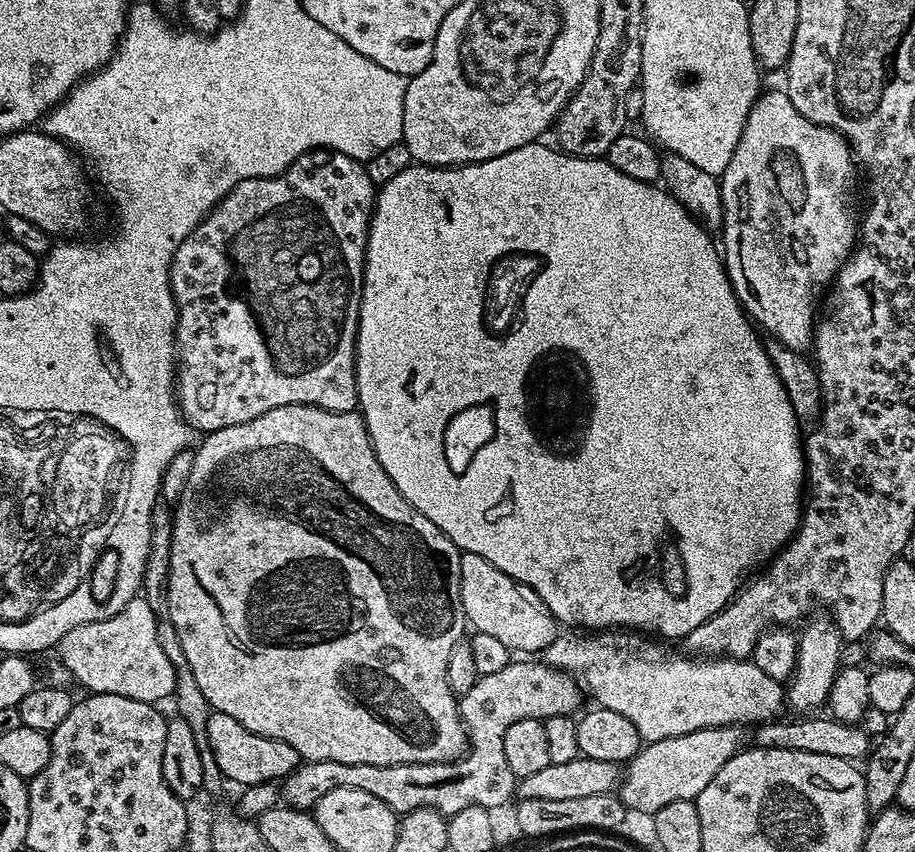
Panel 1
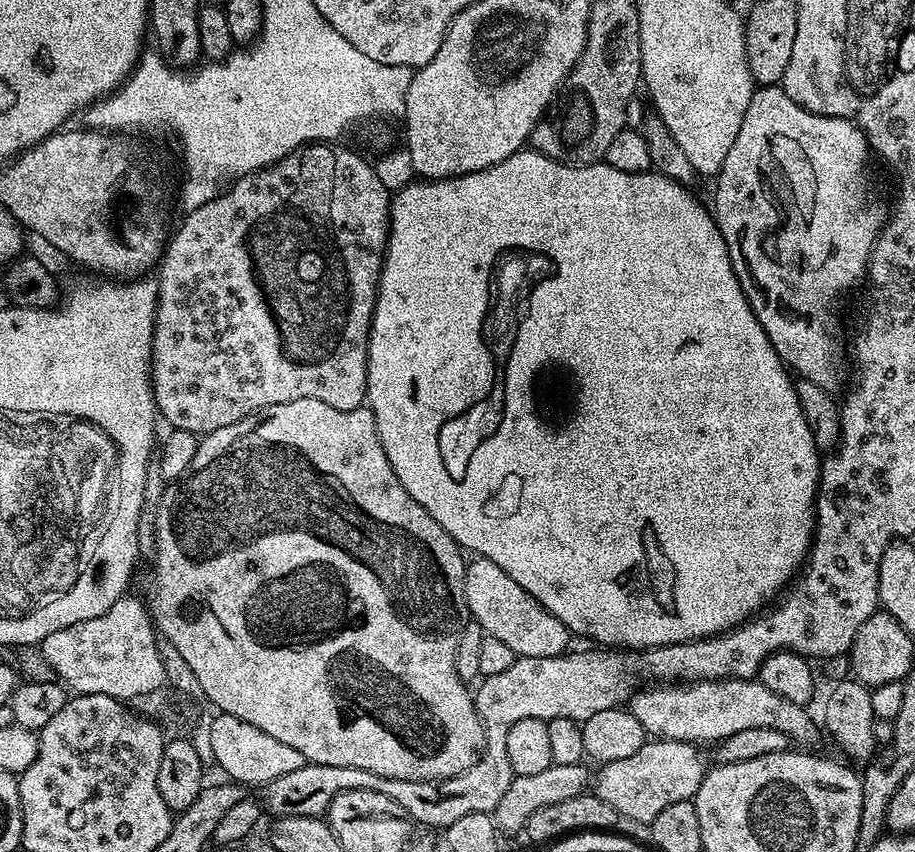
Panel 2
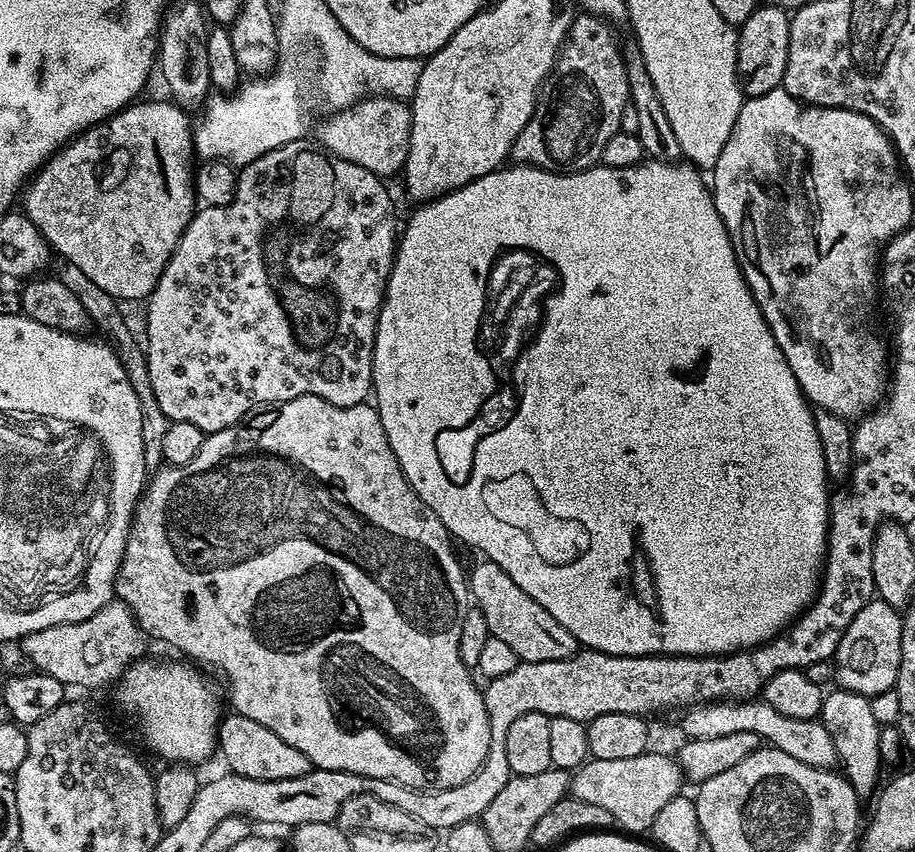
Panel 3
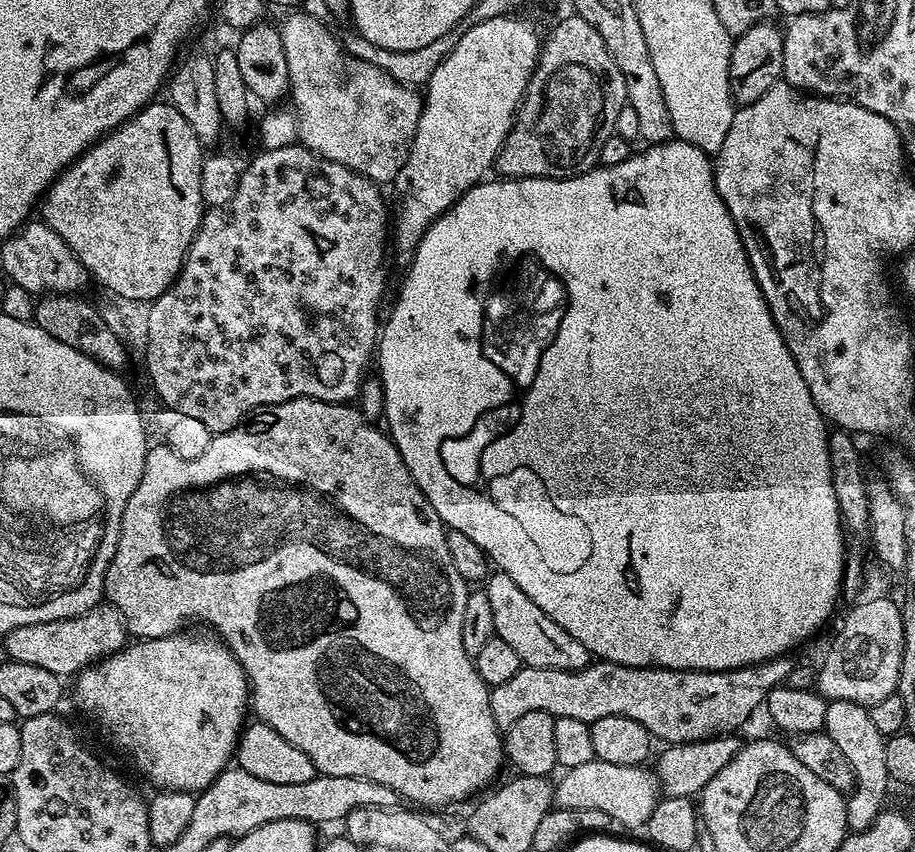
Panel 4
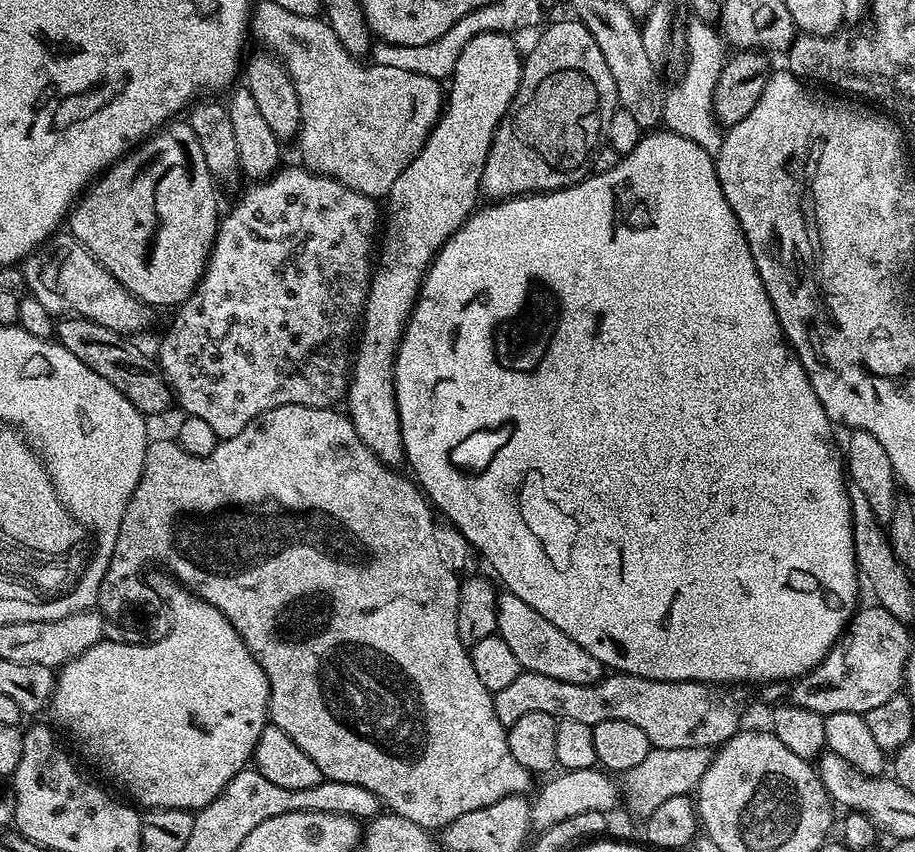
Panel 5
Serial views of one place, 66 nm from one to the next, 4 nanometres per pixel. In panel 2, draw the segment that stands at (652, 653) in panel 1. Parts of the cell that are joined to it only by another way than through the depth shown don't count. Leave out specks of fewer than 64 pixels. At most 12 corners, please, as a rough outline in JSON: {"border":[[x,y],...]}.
{"border":[[759,680],[668,682],[630,710],[661,740],[766,726],[804,746],[809,709]]}

